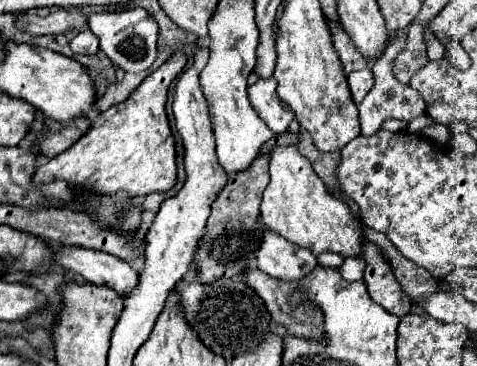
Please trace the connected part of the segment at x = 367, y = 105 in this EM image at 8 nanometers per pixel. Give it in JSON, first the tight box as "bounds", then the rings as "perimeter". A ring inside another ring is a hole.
{"bounds":[358,29,426,137],"perimeter":[[[398,29],[394,33],[394,37],[390,37],[388,41],[388,47],[384,51],[384,55],[374,63],[372,67],[372,73],[374,73],[374,87],[370,89],[370,93],[364,97],[364,101],[358,105],[358,111],[360,111],[360,135],[368,137],[368,135],[374,135],[382,121],[386,119],[402,119],[402,121],[412,121],[420,115],[426,113],[426,103],[424,99],[410,87],[410,85],[404,85],[400,83],[394,73],[392,73],[392,61],[398,57],[398,53],[404,49],[406,45],[406,29]]]}

